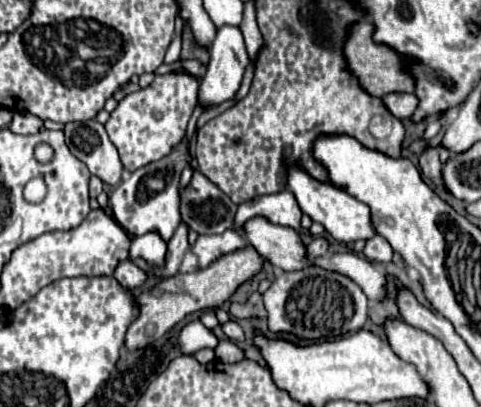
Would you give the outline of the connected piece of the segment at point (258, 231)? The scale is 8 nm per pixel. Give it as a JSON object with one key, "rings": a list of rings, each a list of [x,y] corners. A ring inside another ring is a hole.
{"rings":[[[262,216],[250,218],[244,226],[246,240],[256,248],[256,252],[280,270],[300,270],[304,264],[304,244],[300,236],[280,224],[270,224],[270,220]]]}

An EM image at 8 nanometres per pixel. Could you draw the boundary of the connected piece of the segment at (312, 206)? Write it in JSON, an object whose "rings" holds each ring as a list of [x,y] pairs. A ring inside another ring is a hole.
{"rings":[[[290,164],[288,166],[288,188],[292,190],[292,194],[298,200],[298,206],[304,214],[308,214],[314,222],[320,222],[338,242],[356,242],[356,240],[368,240],[374,236],[374,228],[370,226],[370,208],[362,202],[358,202],[356,198],[352,198],[350,194],[346,194],[344,190],[328,184],[328,182],[320,182],[316,178],[312,178],[304,168],[300,168],[298,164]]]}

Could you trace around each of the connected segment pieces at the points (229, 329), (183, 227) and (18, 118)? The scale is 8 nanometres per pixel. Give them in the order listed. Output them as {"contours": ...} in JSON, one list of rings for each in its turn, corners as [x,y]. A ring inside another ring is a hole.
{"contours":[[[[228,320],[228,322],[220,324],[220,328],[222,328],[222,332],[224,332],[230,340],[244,340],[244,332],[242,332],[242,328],[240,328],[234,320]]],[[[182,224],[176,228],[172,240],[168,242],[168,254],[166,254],[166,266],[164,268],[158,268],[154,270],[156,276],[160,278],[170,278],[178,272],[178,266],[182,262],[182,256],[188,248],[188,224]]],[[[14,112],[10,130],[14,134],[36,134],[42,128],[42,124],[44,122],[40,118],[36,118],[34,114],[30,114],[30,112]]]]}

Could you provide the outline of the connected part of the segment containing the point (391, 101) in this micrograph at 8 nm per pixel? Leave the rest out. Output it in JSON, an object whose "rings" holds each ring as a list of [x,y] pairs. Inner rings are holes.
{"rings":[[[402,92],[402,94],[388,94],[388,96],[384,96],[382,100],[384,100],[386,108],[388,108],[396,118],[400,118],[400,120],[410,118],[410,116],[416,112],[416,108],[418,108],[418,96],[406,94],[406,92]]]}

